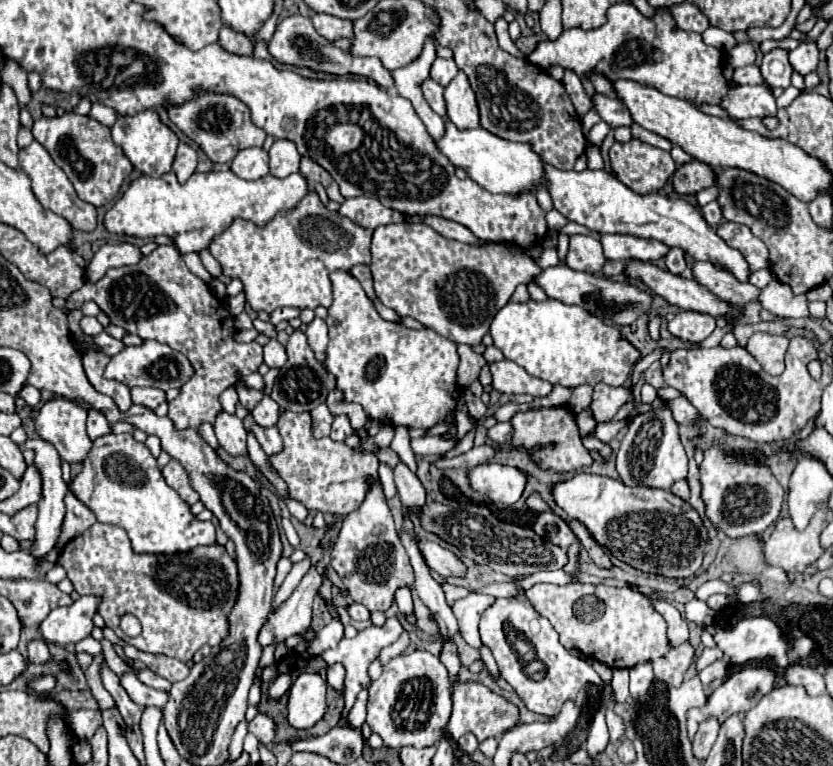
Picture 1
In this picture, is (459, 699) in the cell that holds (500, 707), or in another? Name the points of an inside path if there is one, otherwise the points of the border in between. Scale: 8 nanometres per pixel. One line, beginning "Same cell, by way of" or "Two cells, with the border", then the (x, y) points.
Same cell, by way of (499, 706), (485, 707)

